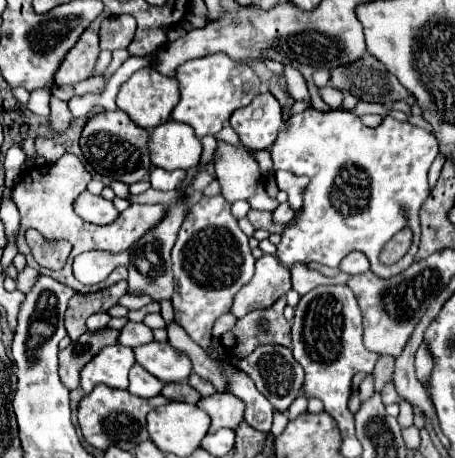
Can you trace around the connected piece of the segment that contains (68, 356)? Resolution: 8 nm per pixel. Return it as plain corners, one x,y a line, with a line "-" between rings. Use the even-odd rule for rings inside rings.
99,329
87,331
77,341
73,341
67,349
59,353
59,377
69,389
79,387
79,371
87,361
91,361
103,347
115,345
119,339
119,331
115,329

